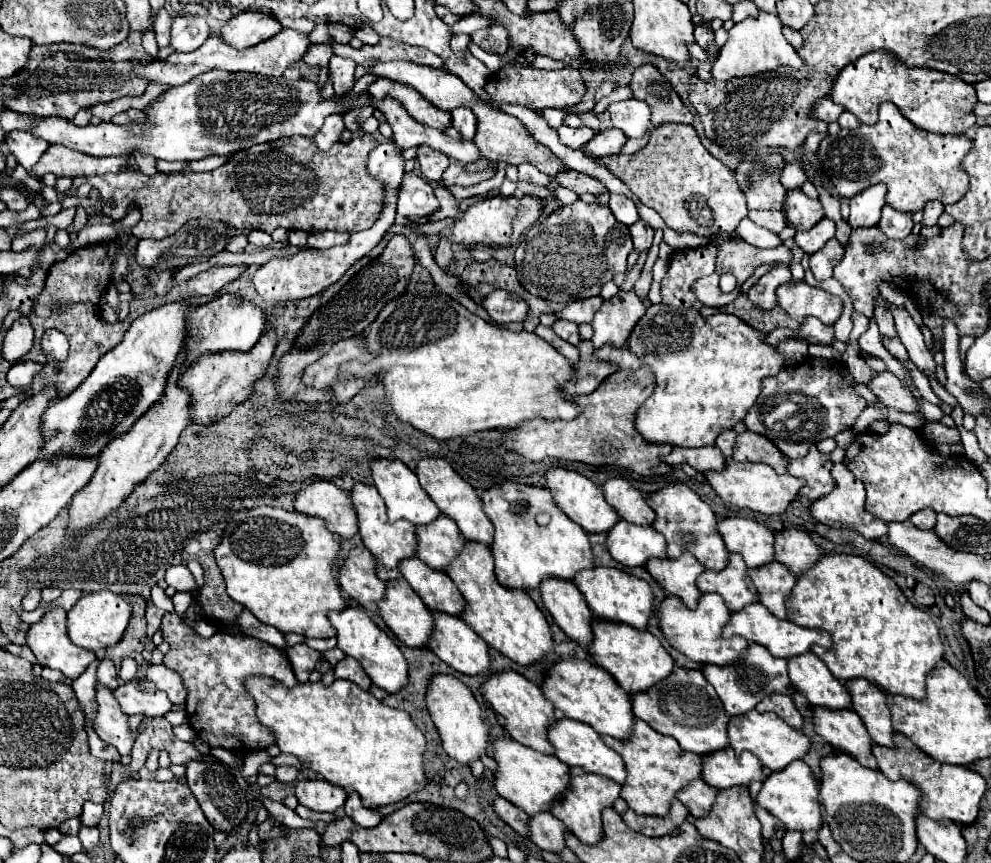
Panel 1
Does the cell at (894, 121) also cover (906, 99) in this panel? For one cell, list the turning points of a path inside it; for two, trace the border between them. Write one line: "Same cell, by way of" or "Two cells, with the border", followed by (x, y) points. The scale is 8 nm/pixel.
Two cells, with the border (860, 124), (876, 123), (878, 121), (880, 104), (891, 102), (899, 108), (903, 117), (906, 117), (919, 129), (937, 135), (961, 136), (965, 134)

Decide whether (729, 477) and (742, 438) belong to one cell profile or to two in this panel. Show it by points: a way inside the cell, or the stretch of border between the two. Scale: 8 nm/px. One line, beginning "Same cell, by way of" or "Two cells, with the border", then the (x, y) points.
Two cells, with the border (732, 458), (735, 461), (740, 462), (766, 463), (767, 465), (770, 465), (778, 474), (786, 474)

